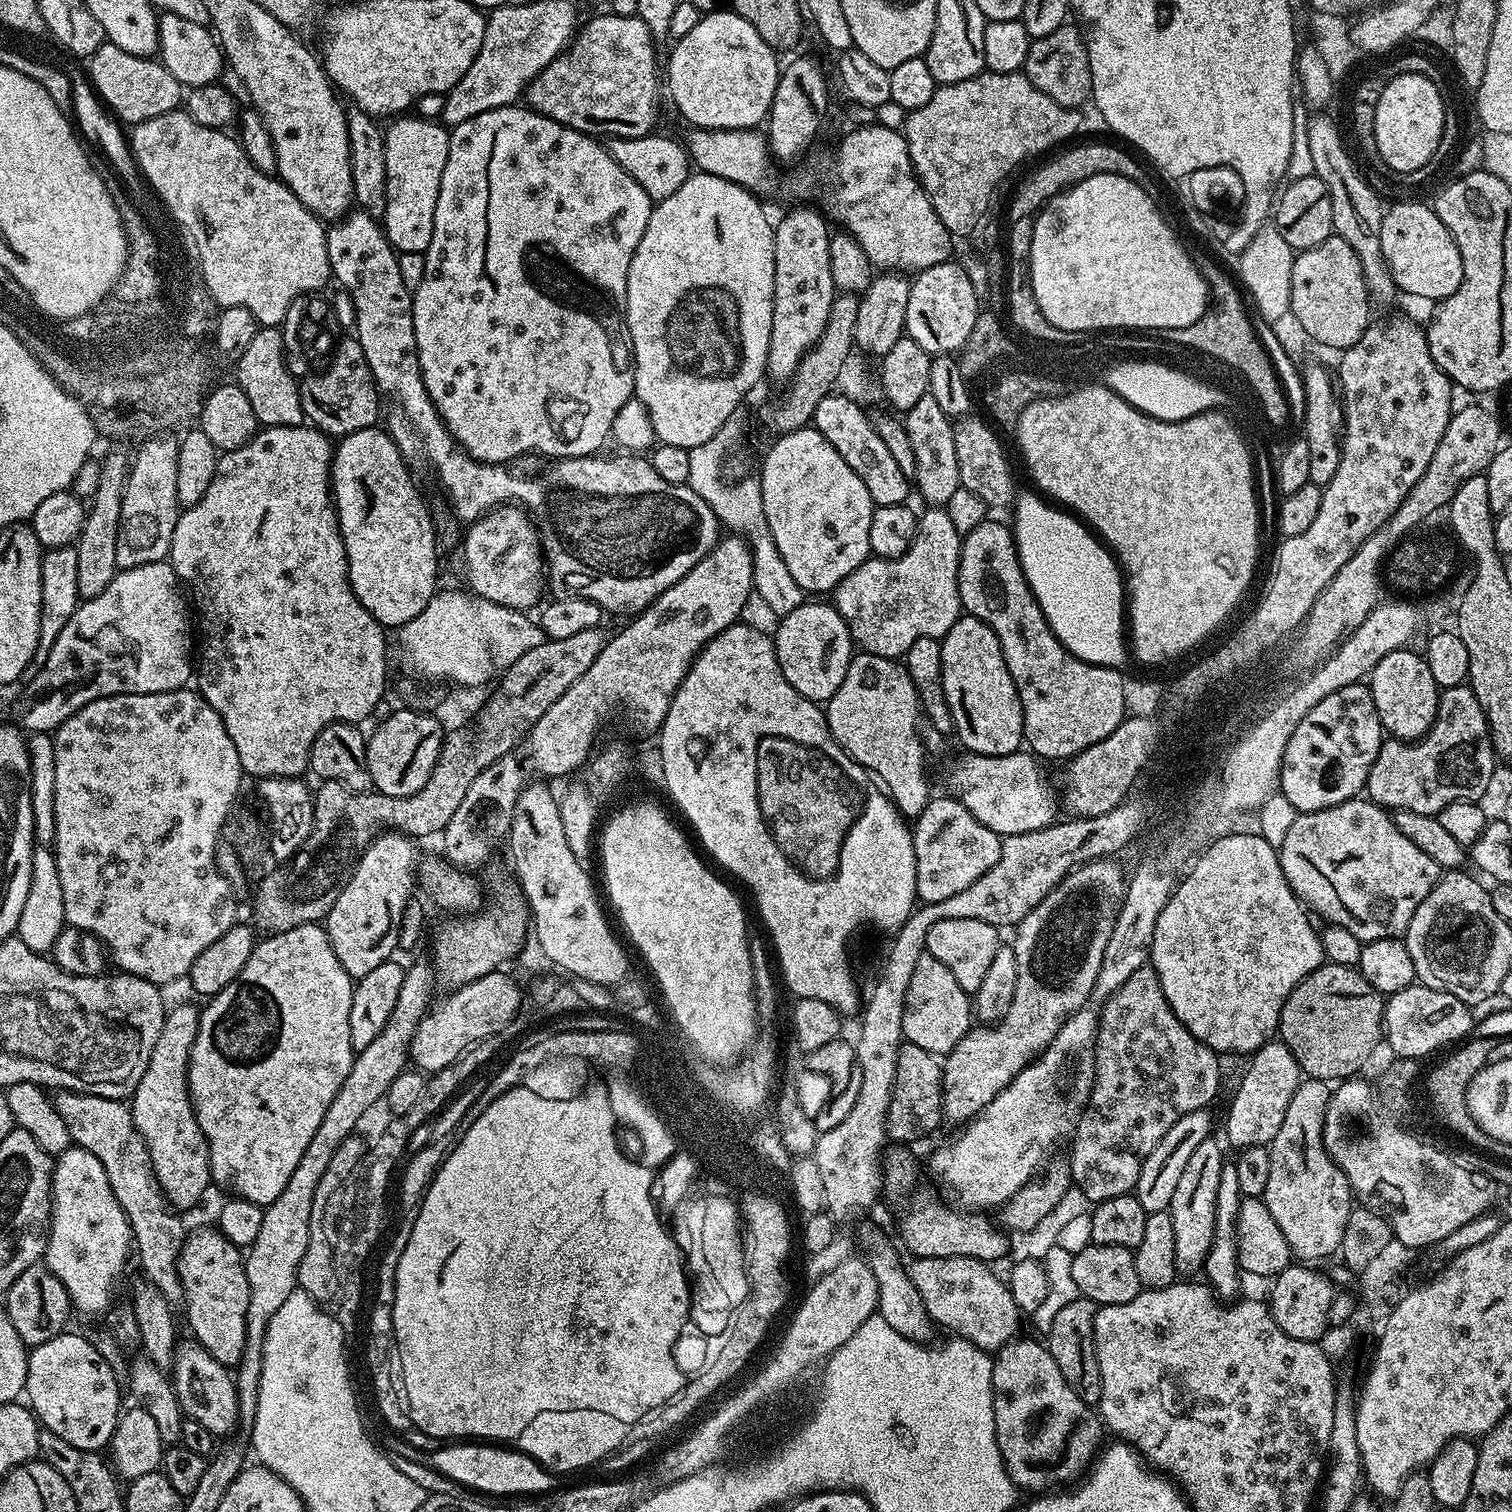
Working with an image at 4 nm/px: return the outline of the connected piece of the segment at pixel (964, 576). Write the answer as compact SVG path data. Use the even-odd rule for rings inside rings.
M986 518L981 524L974 526L974 530L963 533L958 562L958 594L961 609L967 615L977 616L982 622L989 624L1002 646L1010 678L1014 678L1018 698L1022 702L1024 744L1037 757L1045 761L1064 762L1086 750L1091 744L1102 742L1102 738L1114 734L1114 730L1126 719L1123 702L1125 677L1117 669L1088 664L1070 654L1066 646L1062 646L1026 582L1016 553L1016 537L1007 523L999 524L992 518Z

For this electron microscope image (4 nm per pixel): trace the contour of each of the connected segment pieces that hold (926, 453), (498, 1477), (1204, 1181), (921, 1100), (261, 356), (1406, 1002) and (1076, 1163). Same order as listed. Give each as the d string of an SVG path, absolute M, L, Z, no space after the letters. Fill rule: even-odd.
M923 395L906 412L903 417L904 429L910 438L910 446L914 452L915 474L913 476L921 496L930 506L944 506L955 490L961 487L956 461L956 448L954 448L954 424L951 417L942 410L942 406L934 401L934 396Z
M450 1442L428 1455L429 1464L442 1475L490 1494L538 1494L551 1488L555 1477L529 1455L514 1448L484 1442Z
M1216 1138L1201 1142L1198 1150L1188 1161L1178 1177L1178 1186L1174 1190L1174 1198L1170 1198L1168 1213L1174 1222L1174 1240L1176 1254L1176 1271L1199 1273L1210 1254L1210 1246L1214 1238L1216 1225L1216 1203L1218 1202L1218 1177L1222 1175L1222 1166L1226 1156L1220 1149Z
M901 1043L898 1054L898 1074L888 1111L888 1134L893 1141L920 1140L942 1124L944 1085L944 1070L937 1057L922 1050L922 1046Z
M257 327L250 346L235 361L235 383L254 406L254 414L261 425L273 428L274 426L301 426L305 423L302 402L300 401L300 384L297 377L288 371L288 362L284 350L285 333L279 327Z
M1417 982L1406 990L1398 990L1387 997L1384 1005L1383 1039L1396 1051L1397 1057L1425 1058L1439 1048L1447 1049L1463 1041L1473 1031L1472 1012L1473 1009L1454 998L1454 994L1446 994Z
M1150 966L1134 970L1134 974L1130 974L1130 978L1126 978L1126 982L1108 999L1108 1003L1102 1008L1100 1026L1096 1033L1096 1087L1092 1090L1092 1099L1089 1100L1075 1137L1071 1141L1072 1154L1070 1153L1067 1157L1071 1183L1080 1187L1082 1193L1086 1194L1086 1198L1093 1205L1100 1204L1103 1200L1110 1198L1129 1195L1138 1182L1142 1162L1151 1154L1154 1146L1158 1146L1158 1142L1162 1142L1162 1138L1166 1138L1166 1130L1170 1130L1170 1126L1174 1126L1174 1122L1178 1122L1178 1118L1182 1118L1199 1108L1208 1108L1211 1105L1211 1100L1219 1094L1220 1060L1221 1057L1217 1053L1213 1052L1198 1038L1194 1038L1194 1034L1190 1034L1190 1030L1186 1030L1184 1023L1176 1017L1170 1002L1166 1002L1166 994L1162 994L1162 982L1158 982L1158 974L1155 970Z

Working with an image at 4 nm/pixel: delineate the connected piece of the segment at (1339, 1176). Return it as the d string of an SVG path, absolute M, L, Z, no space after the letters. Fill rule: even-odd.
M1301 1079L1294 1098L1290 1098L1290 1106L1286 1106L1286 1118L1282 1118L1278 1134L1267 1145L1270 1178L1262 1199L1266 1210L1274 1214L1278 1230L1290 1242L1293 1257L1300 1262L1316 1262L1312 1260L1324 1260L1339 1253L1342 1234L1346 1234L1346 1222L1354 1207L1354 1193L1346 1174L1324 1149L1324 1115L1329 1095L1329 1081Z

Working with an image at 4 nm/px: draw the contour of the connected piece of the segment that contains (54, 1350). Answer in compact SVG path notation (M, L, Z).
M71 1330L29 1351L26 1400L47 1431L58 1434L62 1442L70 1442L70 1446L87 1452L100 1452L111 1445L116 1422L122 1415L120 1384L115 1370L86 1337Z

